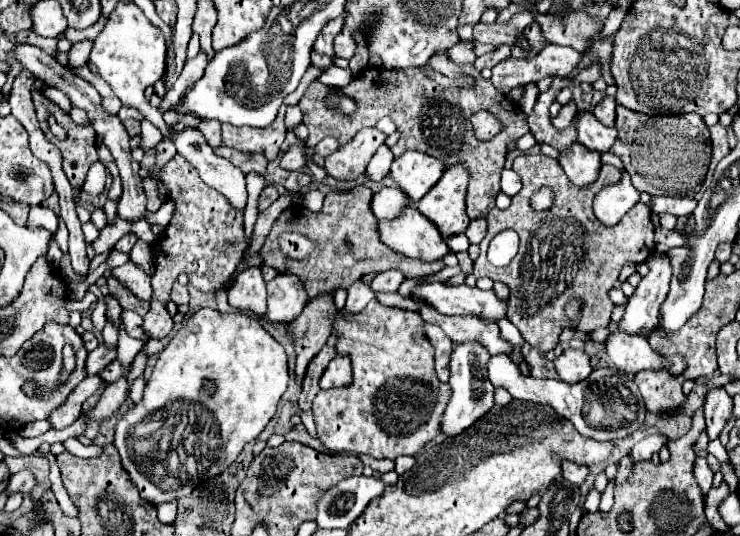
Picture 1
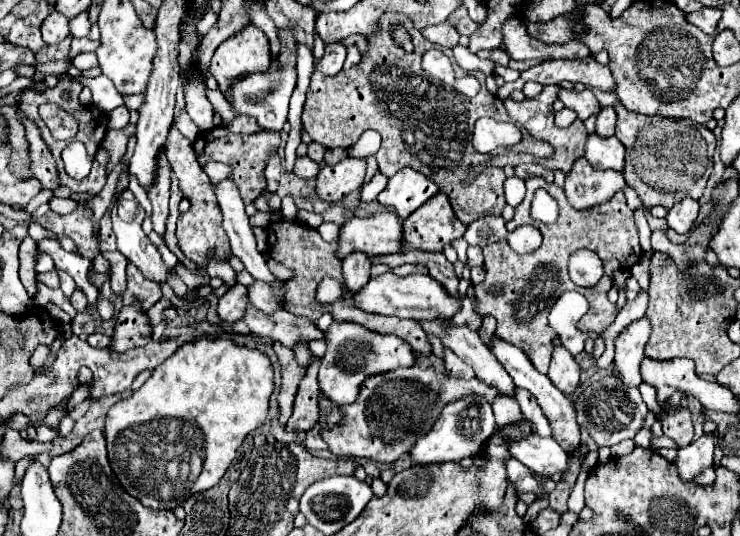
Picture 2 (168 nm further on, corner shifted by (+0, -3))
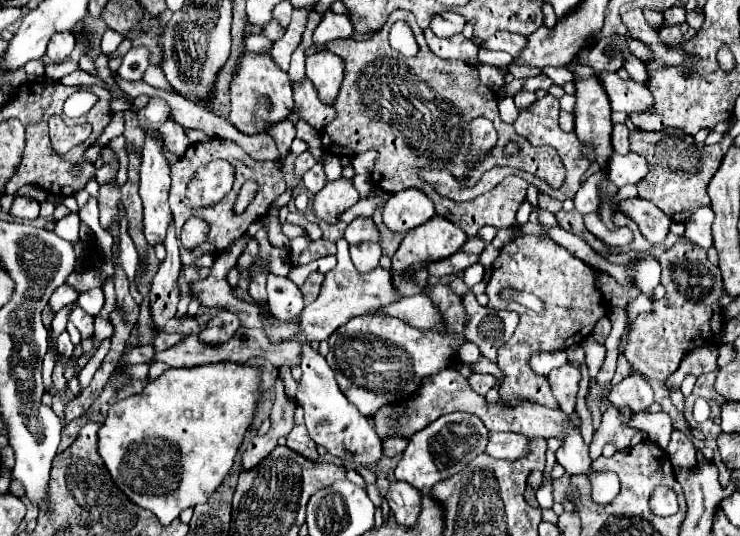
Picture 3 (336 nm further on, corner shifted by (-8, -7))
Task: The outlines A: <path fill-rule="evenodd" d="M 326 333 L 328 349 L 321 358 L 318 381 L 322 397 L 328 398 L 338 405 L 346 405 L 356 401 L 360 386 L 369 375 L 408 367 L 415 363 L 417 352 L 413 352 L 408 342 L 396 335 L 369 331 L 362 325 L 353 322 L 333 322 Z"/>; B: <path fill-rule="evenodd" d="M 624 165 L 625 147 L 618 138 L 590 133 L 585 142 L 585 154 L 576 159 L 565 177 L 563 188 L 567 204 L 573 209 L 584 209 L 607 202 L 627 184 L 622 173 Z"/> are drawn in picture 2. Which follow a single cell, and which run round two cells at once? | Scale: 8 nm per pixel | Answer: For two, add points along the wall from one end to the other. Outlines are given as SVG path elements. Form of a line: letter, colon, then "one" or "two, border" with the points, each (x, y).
A: one
B: two, border (583, 157), (596, 169), (613, 169), (621, 172)

